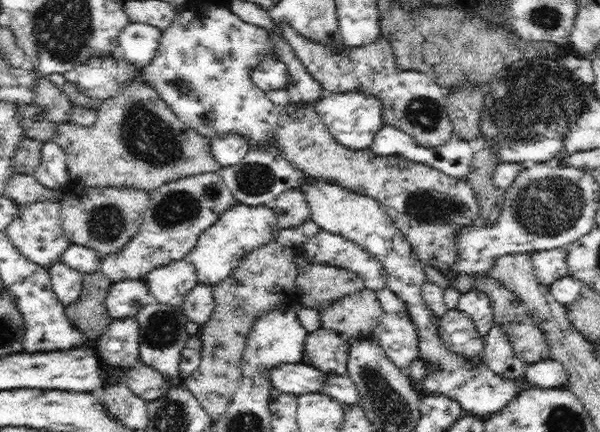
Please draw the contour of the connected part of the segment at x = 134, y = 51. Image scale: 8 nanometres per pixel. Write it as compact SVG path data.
M131 22L125 26L118 37L119 45L124 49L125 60L136 67L146 66L156 54L161 32L159 28L141 22Z

